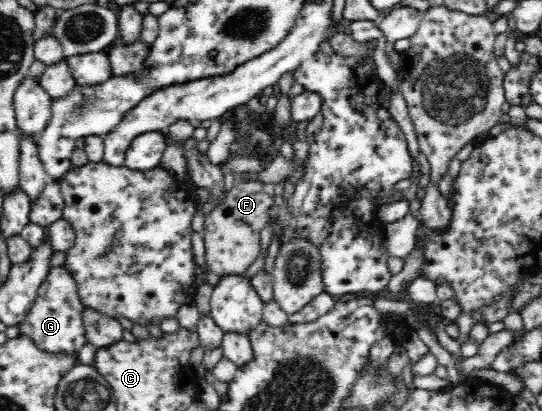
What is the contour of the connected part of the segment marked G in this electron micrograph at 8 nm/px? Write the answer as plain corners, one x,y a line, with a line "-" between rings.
52,267
45,281
37,289
34,305
25,315
19,327
19,337
27,338
43,353
62,353
78,361
81,349
88,344
83,314
86,308
82,305
77,290
77,283
65,268

